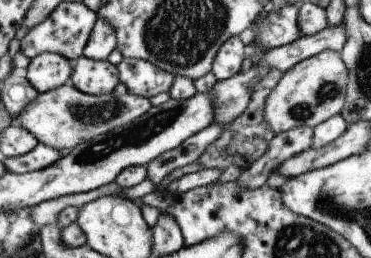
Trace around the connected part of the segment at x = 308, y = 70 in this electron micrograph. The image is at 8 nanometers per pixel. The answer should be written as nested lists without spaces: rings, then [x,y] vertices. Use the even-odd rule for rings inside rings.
[[[323,50],[298,61],[281,74],[278,84],[266,97],[263,117],[273,134],[290,130],[298,125],[311,129],[331,116],[338,115],[344,106],[347,68],[337,51]]]

